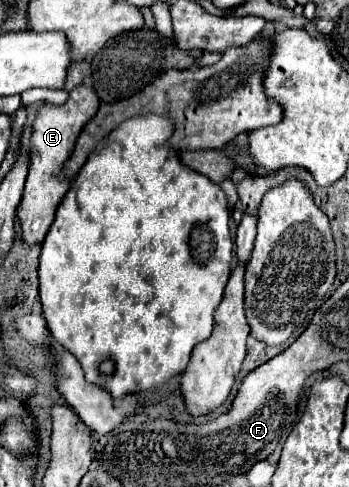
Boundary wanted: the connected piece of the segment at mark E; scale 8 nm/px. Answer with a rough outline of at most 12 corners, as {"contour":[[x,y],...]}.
{"contour":[[80,84],[66,104],[44,102],[16,214],[28,246],[42,242],[70,190],[62,176],[100,106]]}

